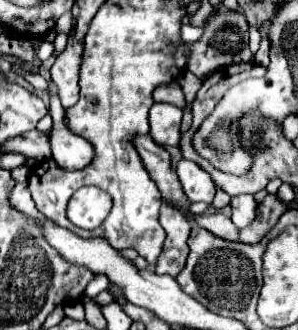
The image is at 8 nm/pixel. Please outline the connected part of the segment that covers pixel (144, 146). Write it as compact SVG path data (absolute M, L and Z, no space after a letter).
M136 135L134 137L134 145L136 145L136 151L138 151L138 155L140 155L146 171L156 181L156 185L158 185L164 201L176 205L178 209L186 211L186 215L190 215L188 213L190 201L184 197L180 181L178 181L174 169L170 167L170 155L168 155L168 151L164 147L156 145L150 135Z

